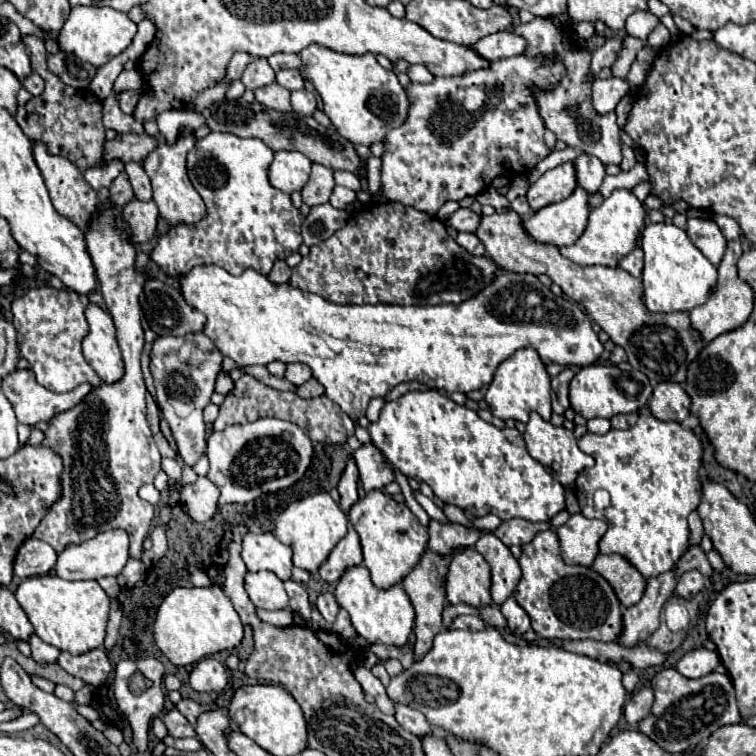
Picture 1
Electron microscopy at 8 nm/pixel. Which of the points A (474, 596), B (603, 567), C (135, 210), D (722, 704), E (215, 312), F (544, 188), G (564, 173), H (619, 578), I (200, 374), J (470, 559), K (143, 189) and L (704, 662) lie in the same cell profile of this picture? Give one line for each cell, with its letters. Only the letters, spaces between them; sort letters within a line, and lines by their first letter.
A J
B H
C
D
E
F G
I
K
L

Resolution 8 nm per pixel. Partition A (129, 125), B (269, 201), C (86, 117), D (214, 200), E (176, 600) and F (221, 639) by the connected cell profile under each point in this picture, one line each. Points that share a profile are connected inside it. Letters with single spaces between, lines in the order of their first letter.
A
B D
C
E F

